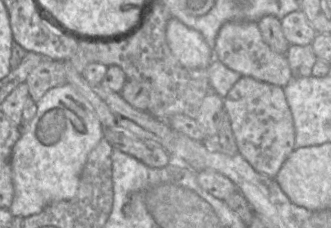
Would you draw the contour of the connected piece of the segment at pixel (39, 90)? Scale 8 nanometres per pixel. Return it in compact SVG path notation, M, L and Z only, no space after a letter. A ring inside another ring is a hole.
M43 58L28 75L25 83L30 98L37 103L47 91L67 83L63 61Z

